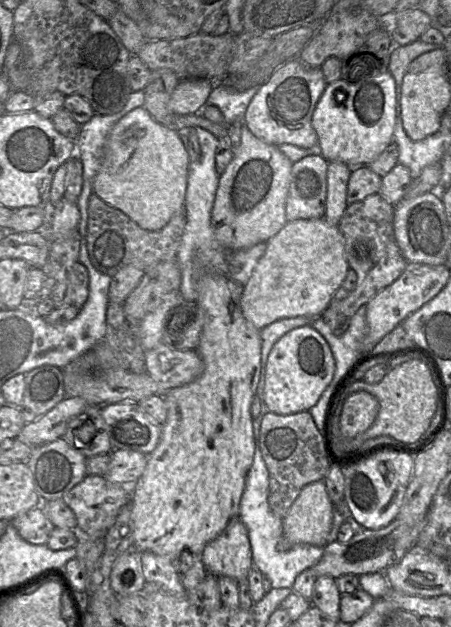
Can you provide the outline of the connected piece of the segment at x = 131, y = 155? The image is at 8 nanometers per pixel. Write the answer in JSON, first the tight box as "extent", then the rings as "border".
{"extent":[92,107,190,231],"border":[[[139,107],[124,115],[112,128],[92,189],[141,228],[157,231],[184,208],[190,163],[179,132],[162,125],[144,107]]]}

